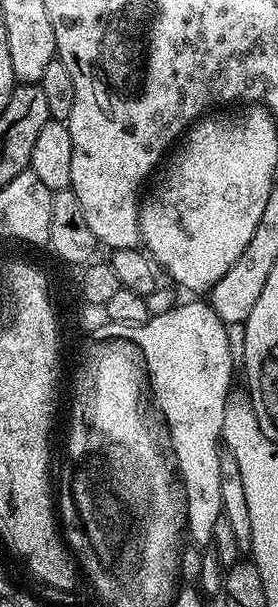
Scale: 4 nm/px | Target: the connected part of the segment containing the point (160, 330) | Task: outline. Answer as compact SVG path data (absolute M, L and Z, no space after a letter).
M190 299L183 305L178 305L175 309L166 309L163 313L155 312L148 323L128 327L127 325L108 324L110 333L126 333L126 337L134 337L142 349L146 349L146 357L150 357L150 369L154 369L154 389L158 389L158 401L162 401L162 409L166 409L166 417L170 417L170 429L174 429L174 445L178 448L178 457L182 460L182 473L186 473L186 489L190 489L190 521L194 521L194 537L198 537L198 542L203 547L209 546L214 539L214 528L216 519L223 517L220 497L220 455L223 450L222 428L224 427L224 411L226 403L231 396L230 393L230 376L236 373L236 353L230 348L226 326L223 325L220 315L216 315L214 308L202 299Z

